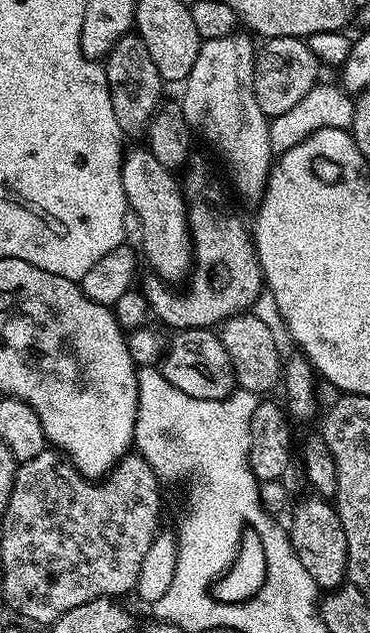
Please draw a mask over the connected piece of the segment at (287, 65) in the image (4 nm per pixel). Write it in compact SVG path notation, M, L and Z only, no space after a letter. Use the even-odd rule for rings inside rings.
M273 37L268 38L256 50L253 62L252 87L255 91L255 101L266 117L272 119L285 111L289 111L319 83L317 77L323 72L321 62L311 55L309 42L300 37Z

